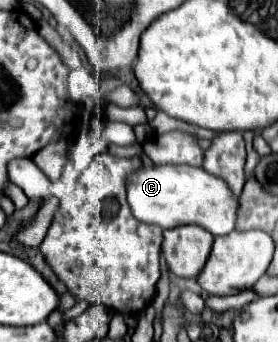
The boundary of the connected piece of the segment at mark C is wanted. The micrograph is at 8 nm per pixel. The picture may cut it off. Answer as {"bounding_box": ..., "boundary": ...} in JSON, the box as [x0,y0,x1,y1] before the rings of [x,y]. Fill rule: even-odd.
{"bounding_box":[126,165,238,235],"boundary":[[[142,165],[126,177],[126,193],[132,215],[142,223],[152,223],[162,229],[192,223],[204,227],[212,235],[228,235],[236,225],[238,197],[232,195],[222,179],[208,175],[202,167]]]}

